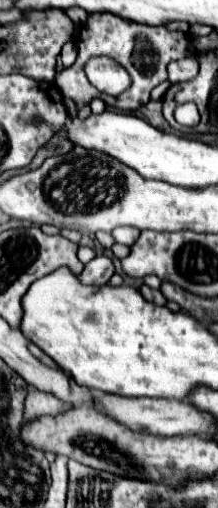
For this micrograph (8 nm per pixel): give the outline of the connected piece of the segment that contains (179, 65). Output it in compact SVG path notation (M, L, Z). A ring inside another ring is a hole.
M189 57L189 59L181 59L181 61L173 61L169 67L169 81L171 83L183 83L183 81L191 81L193 77L197 77L197 59Z

